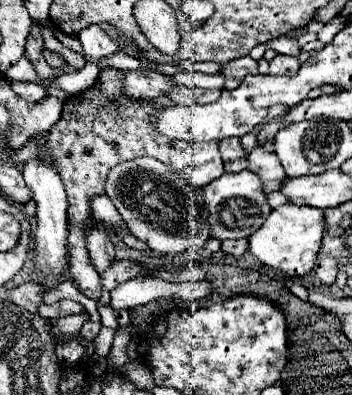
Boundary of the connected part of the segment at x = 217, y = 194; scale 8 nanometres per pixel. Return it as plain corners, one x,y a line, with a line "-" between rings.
249,170
237,174
223,174
221,178
213,180
209,186
203,188
203,196
207,200
211,212
211,228
213,238
227,240
227,238
249,238
255,228
263,226
263,220
271,214
271,206
267,204
267,194
263,192
263,182

